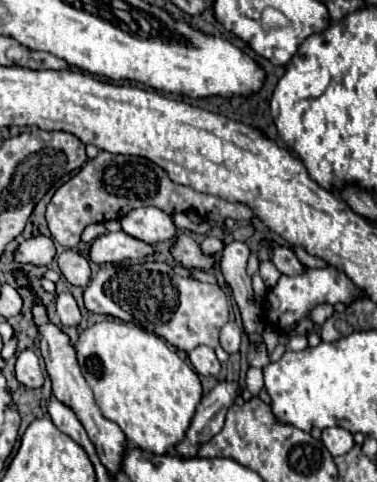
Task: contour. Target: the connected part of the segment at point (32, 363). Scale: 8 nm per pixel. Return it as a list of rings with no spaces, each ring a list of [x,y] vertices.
[[[25,349],[23,353],[19,353],[17,357],[17,379],[21,385],[25,387],[41,387],[43,385],[43,371],[39,367],[39,359],[33,351]]]

